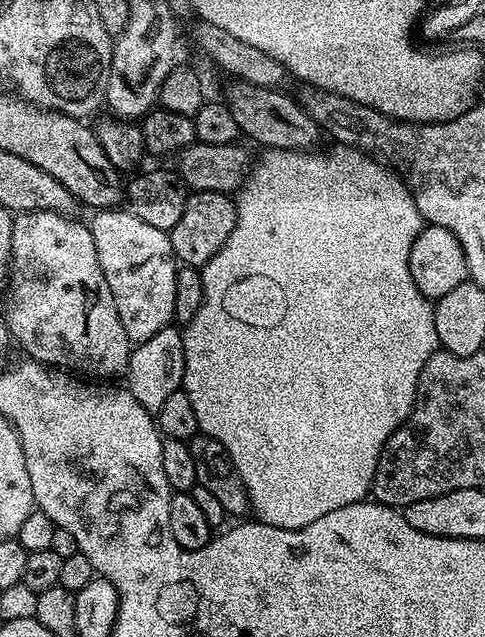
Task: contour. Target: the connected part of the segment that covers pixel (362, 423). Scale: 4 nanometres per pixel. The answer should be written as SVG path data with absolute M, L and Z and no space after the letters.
M339 143L331 147L333 149L325 153L303 149L264 149L261 152L261 157L251 166L244 184L235 194L236 222L230 237L202 266L202 307L198 307L198 315L194 315L194 319L182 329L182 388L194 407L200 433L222 443L248 492L248 503L255 520L279 529L301 529L322 515L330 515L330 511L338 511L338 507L358 503L369 496L384 444L412 414L422 367L426 359L440 349L438 331L434 331L433 302L418 291L410 267L410 247L414 247L414 239L426 222L412 198L407 180L383 160L359 149Z

